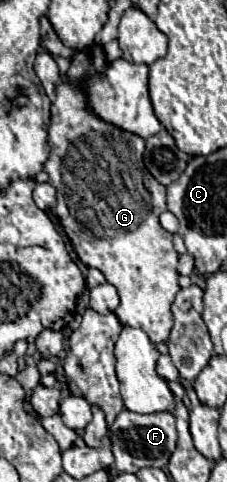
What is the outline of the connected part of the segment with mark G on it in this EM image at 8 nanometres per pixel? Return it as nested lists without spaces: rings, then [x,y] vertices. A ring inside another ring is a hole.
[[[62,80],[60,86],[56,88],[56,100],[50,106],[48,146],[50,144],[54,148],[54,152],[50,152],[52,160],[58,164],[62,174],[62,190],[60,184],[56,188],[58,192],[56,214],[66,234],[70,236],[78,258],[86,266],[98,268],[106,276],[106,282],[116,286],[120,294],[120,306],[116,308],[116,314],[120,316],[122,324],[144,330],[152,342],[166,342],[168,332],[172,328],[170,304],[176,292],[180,290],[178,272],[176,272],[178,252],[172,246],[172,234],[166,232],[158,222],[158,216],[166,210],[166,188],[158,184],[154,176],[144,168],[142,162],[144,140],[130,132],[124,132],[124,140],[122,140],[122,130],[94,116],[86,108],[84,92],[72,80]],[[68,142],[76,146],[86,166],[74,166],[74,160],[66,160]]]

